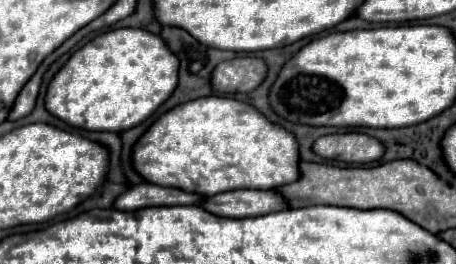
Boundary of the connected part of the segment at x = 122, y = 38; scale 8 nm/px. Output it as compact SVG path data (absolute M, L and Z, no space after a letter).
M113 29L95 37L63 65L63 69L49 83L45 101L47 109L55 117L73 127L89 131L123 133L147 121L173 95L177 85L179 85L179 57L167 47L163 37L143 29Z

